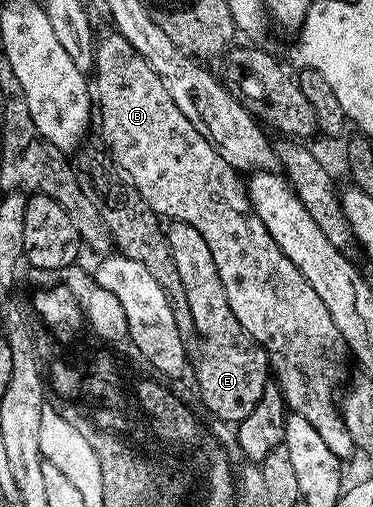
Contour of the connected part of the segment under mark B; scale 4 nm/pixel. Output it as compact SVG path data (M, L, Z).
M109 34L103 39L101 36L96 43L96 111L102 114L100 135L106 141L107 151L159 217L192 225L192 229L197 229L200 237L208 241L228 305L236 321L240 321L243 329L266 350L270 370L284 393L287 408L293 414L304 417L304 421L312 421L324 445L336 453L339 461L346 461L350 454L355 454L356 448L352 433L348 433L348 425L344 425L342 420L336 395L334 399L334 390L346 375L348 348L340 329L336 329L328 313L328 305L324 305L316 289L308 285L308 277L304 277L304 273L300 273L300 269L296 269L296 265L292 265L292 261L281 252L265 228L264 221L254 212L243 176L228 165L206 136L200 134L196 125L180 113L179 106L172 101L172 97L168 97L168 89L164 89L164 81L156 77L152 65L148 65L148 61L144 61L144 57L140 57L140 53L136 53L136 49L132 49L122 35Z

